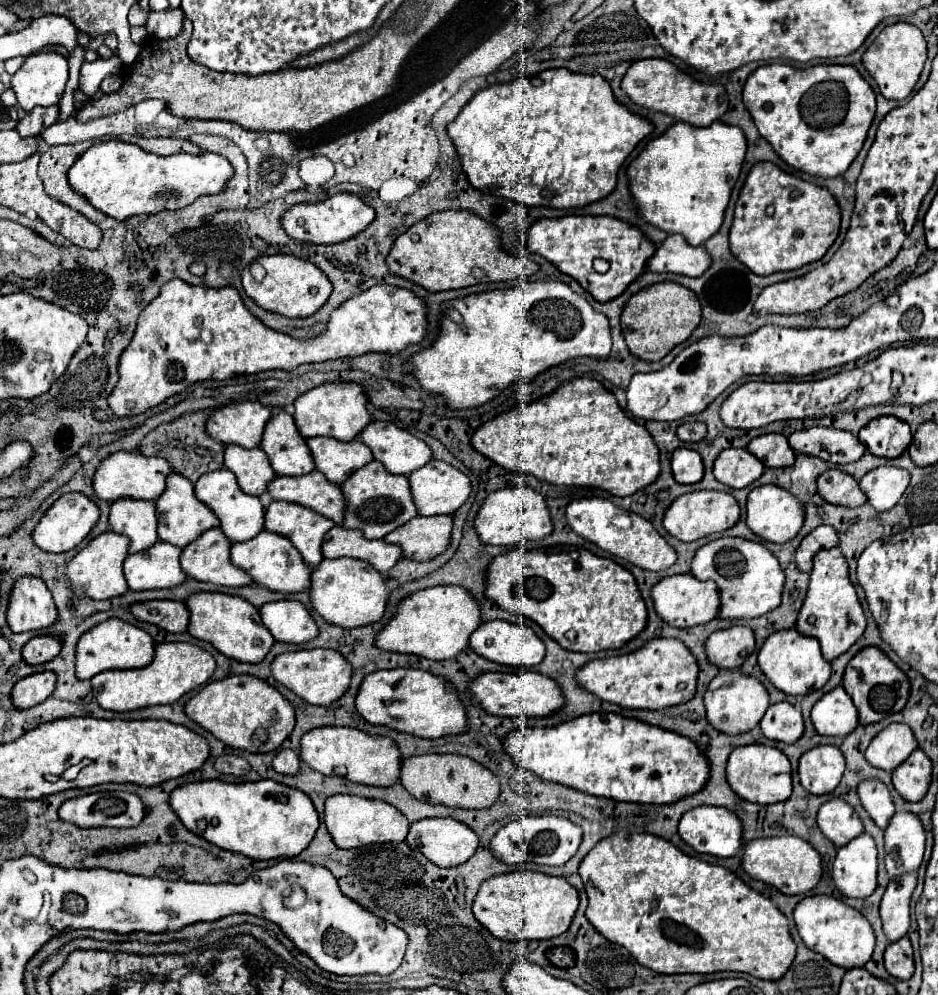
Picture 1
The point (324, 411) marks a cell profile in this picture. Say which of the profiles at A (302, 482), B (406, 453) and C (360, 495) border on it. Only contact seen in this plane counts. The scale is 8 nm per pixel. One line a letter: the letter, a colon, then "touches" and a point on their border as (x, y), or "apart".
A: apart
B: touches (364, 428)
C: apart

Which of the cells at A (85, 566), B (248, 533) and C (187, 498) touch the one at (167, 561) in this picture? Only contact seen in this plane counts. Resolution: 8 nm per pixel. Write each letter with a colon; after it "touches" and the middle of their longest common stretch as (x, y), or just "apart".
A: touches (124, 573)
B: apart
C: touches (170, 543)

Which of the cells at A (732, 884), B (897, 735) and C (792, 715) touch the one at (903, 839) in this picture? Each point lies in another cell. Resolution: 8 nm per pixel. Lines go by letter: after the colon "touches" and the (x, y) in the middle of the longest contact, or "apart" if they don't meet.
A: apart
B: apart
C: apart

